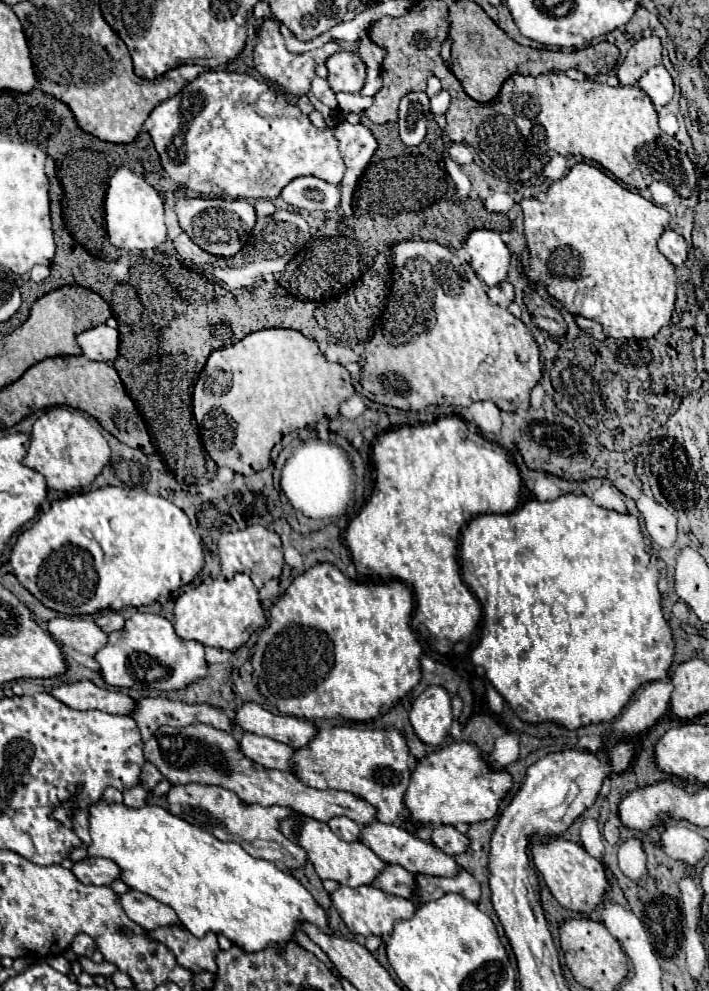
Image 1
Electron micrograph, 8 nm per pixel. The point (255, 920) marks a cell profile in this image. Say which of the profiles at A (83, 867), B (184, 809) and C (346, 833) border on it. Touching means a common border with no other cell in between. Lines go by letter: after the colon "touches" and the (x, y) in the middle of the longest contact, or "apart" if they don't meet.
A: touches (112, 861)
B: touches (226, 841)
C: apart

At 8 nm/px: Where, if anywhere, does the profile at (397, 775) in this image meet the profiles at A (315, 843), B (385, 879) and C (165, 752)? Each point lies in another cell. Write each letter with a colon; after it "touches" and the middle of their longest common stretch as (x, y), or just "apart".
A: apart
B: apart
C: touches (339, 790)

